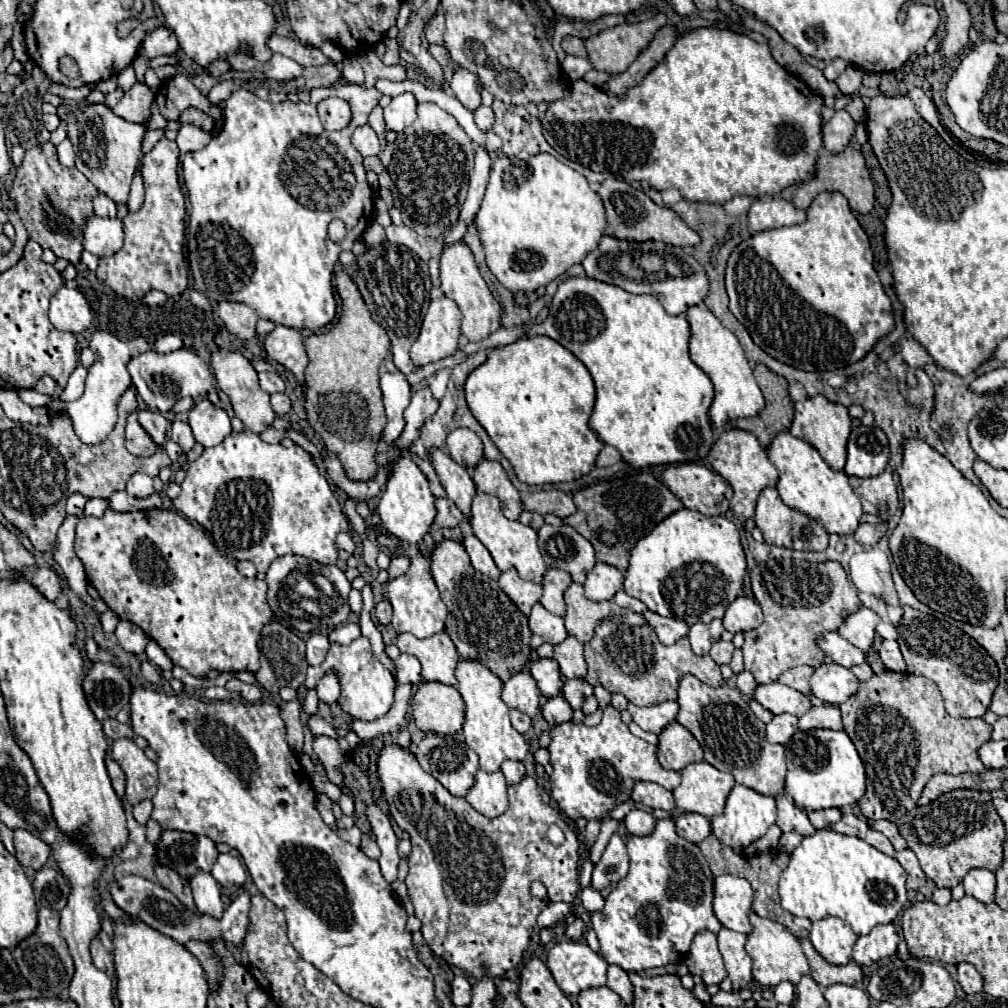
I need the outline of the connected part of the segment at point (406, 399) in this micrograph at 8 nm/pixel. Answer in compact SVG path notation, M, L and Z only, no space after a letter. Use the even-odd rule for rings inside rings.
M384 373L380 377L380 389L388 423L382 431L382 441L392 443L404 431L404 409L410 403L410 385L402 373Z

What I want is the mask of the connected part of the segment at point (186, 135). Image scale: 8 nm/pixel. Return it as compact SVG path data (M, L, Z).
M182 123L180 129L178 129L178 137L176 137L176 143L178 143L178 149L182 153L188 153L188 151L198 151L202 147L206 147L210 143L212 135L194 127L194 125L188 125L188 123Z

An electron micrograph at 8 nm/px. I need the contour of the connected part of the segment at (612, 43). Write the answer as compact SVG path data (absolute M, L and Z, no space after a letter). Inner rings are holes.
M658 13L646 21L638 21L638 23L622 23L622 25L616 25L616 27L610 27L610 29L604 29L602 33L594 35L594 37L588 37L584 39L584 45L586 45L586 51L588 51L588 57L592 61L592 65L600 71L606 71L606 73L622 73L628 69L628 65L638 57L640 51L644 51L648 47L648 43L652 41L652 37L656 35L658 29L662 29L666 25L666 15L664 13Z

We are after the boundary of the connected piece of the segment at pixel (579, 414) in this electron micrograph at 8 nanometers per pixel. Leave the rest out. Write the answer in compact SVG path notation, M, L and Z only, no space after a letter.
M524 335L510 345L492 349L486 361L468 375L464 393L472 415L486 429L500 453L510 461L516 477L522 483L546 485L574 481L592 469L596 455L604 445L588 427L588 419L596 401L594 381L588 369L568 349L550 337Z

